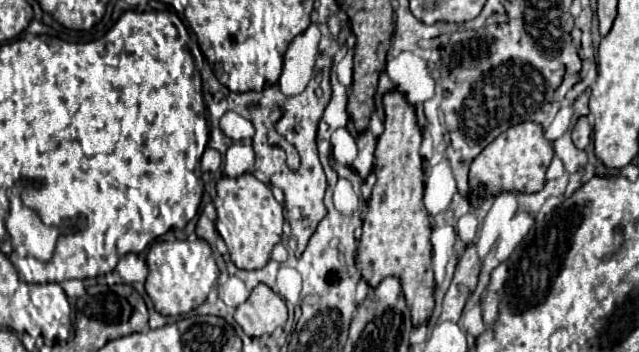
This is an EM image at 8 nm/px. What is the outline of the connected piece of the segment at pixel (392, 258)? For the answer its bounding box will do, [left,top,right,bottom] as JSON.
[356,91,434,327]

